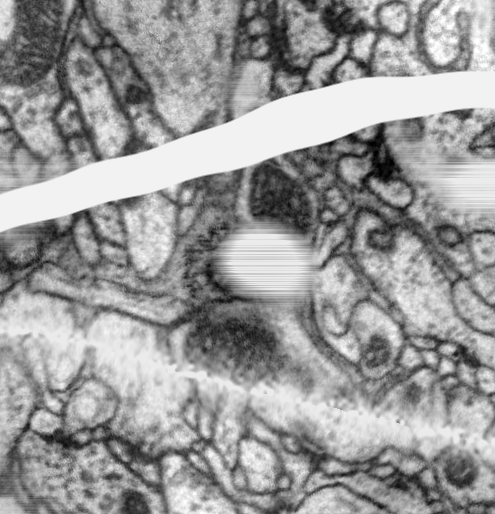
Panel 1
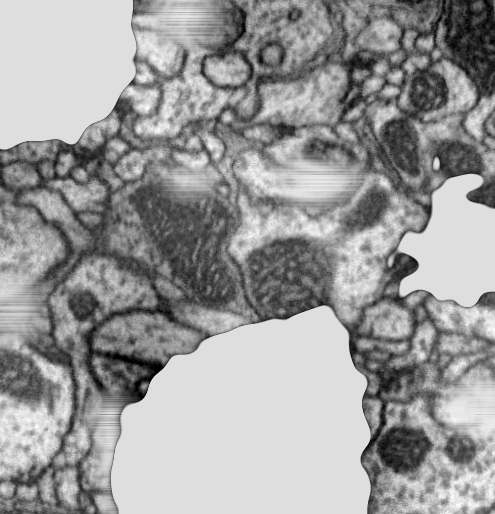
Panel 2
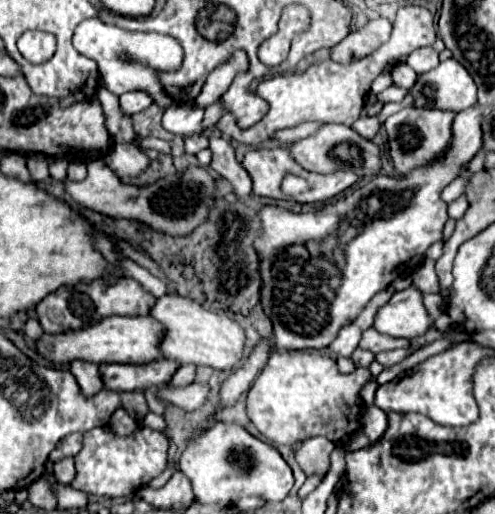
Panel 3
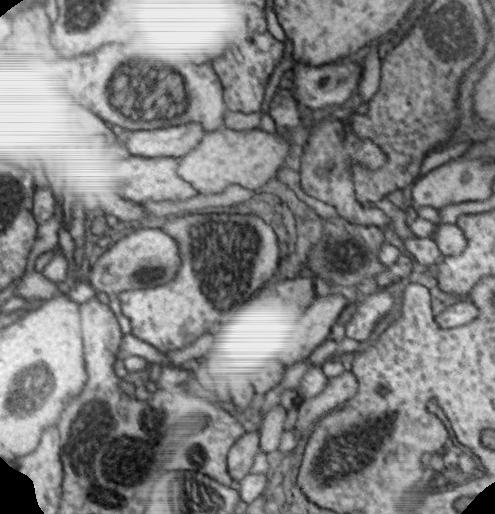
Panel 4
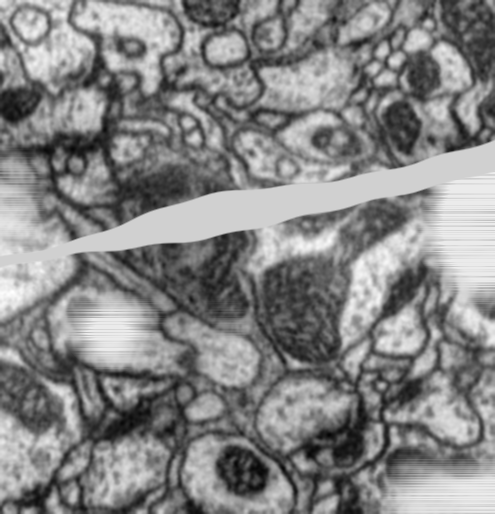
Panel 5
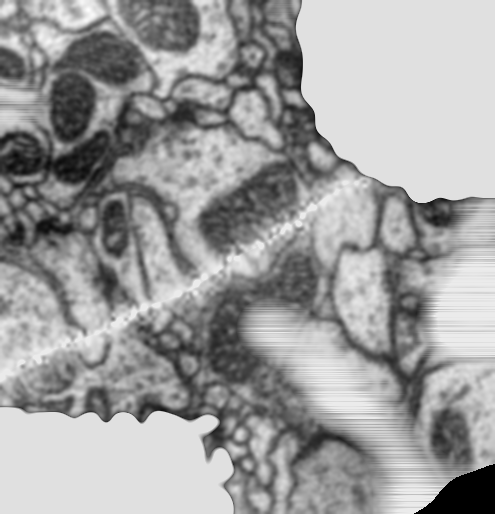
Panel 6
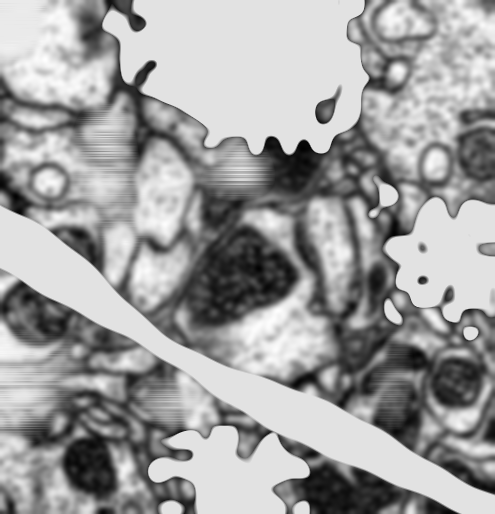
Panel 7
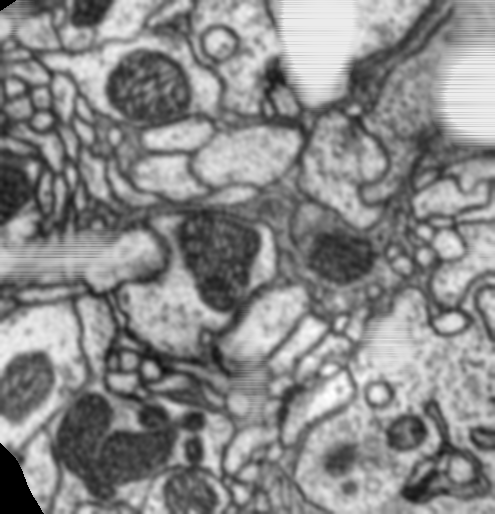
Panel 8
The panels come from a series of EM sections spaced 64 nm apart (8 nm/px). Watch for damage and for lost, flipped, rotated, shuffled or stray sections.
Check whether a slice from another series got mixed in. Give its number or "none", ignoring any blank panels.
none

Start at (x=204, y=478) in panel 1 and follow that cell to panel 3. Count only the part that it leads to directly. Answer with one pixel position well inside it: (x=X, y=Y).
(x=440, y=388)

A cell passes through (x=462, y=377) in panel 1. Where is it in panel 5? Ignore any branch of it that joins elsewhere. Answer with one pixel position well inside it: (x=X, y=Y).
(x=396, y=61)

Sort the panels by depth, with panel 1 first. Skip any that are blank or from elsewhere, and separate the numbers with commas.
1, 3, 5, 2, 6, 7, 8, 4

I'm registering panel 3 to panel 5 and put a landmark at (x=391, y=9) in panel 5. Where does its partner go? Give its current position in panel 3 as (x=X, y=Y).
(x=395, y=26)

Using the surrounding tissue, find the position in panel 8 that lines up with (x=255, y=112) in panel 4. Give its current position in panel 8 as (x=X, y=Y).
(x=260, y=112)

